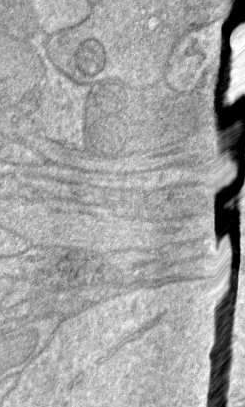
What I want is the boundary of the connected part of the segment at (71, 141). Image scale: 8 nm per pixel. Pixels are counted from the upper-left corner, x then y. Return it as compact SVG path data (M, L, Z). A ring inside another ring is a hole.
M41 28L35 29L26 42L39 56L44 66L44 81L39 88L38 130L46 138L77 150L86 149L86 104L91 84L78 83L63 73L50 59L47 52L47 35Z

